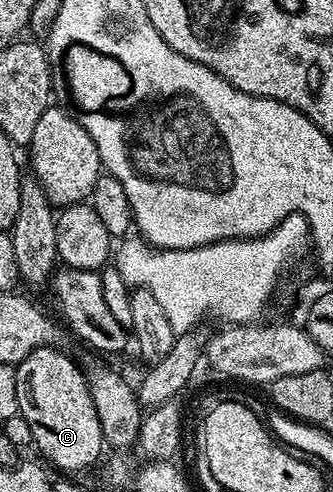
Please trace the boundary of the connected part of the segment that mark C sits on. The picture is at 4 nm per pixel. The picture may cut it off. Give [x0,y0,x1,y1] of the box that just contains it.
[16,347,104,475]

